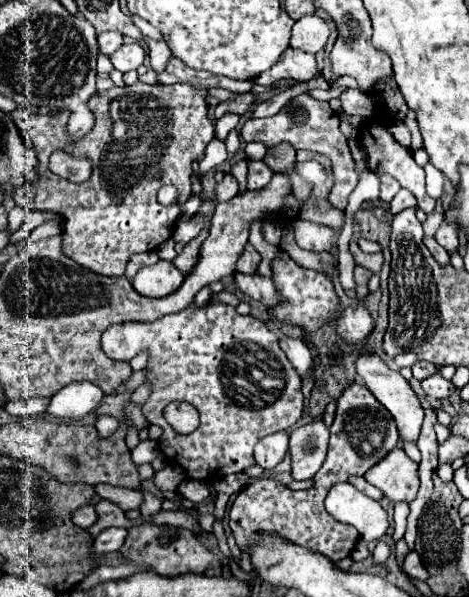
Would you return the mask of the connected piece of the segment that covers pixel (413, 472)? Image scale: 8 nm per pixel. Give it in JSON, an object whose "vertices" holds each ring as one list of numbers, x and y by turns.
{"vertices":[[392,449,378,465,374,465,366,475,366,481,378,487,390,501,410,503,416,499,420,477,418,463,414,463,404,449]]}

